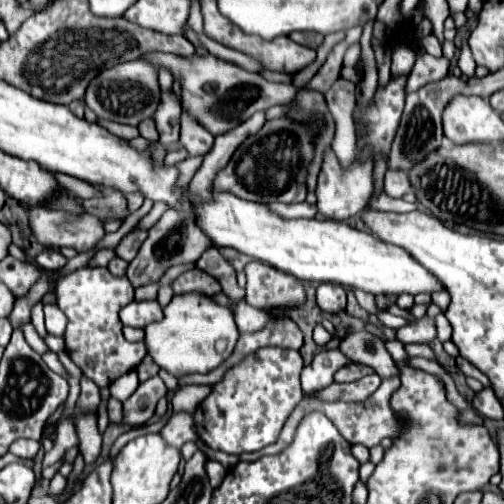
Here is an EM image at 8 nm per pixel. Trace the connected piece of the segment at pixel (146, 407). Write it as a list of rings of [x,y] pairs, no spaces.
[[[154,376],[146,382],[142,382],[136,392],[124,402],[122,410],[122,424],[128,424],[132,428],[146,424],[146,420],[154,414],[154,408],[162,396],[166,396],[168,388],[160,380],[160,376]]]

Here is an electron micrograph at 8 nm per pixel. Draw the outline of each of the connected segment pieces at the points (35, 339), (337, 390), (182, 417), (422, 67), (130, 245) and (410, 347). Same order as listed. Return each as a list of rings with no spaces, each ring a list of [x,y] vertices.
[[[24,324],[24,326],[22,326],[22,332],[24,332],[24,338],[26,338],[26,342],[30,344],[30,348],[34,348],[38,354],[46,354],[46,352],[48,352],[46,342],[38,336],[38,332],[34,330],[32,324]]]
[[[378,374],[364,376],[360,380],[346,382],[346,384],[334,382],[334,384],[326,386],[324,390],[318,390],[316,398],[324,400],[324,402],[336,402],[336,400],[342,400],[342,402],[364,402],[378,390],[380,382],[382,380],[380,380]]]
[[[172,414],[166,426],[160,430],[160,436],[164,442],[172,448],[180,448],[188,440],[196,440],[196,430],[194,430],[194,418],[190,414]]]
[[[430,54],[418,56],[418,60],[416,60],[416,64],[408,76],[406,92],[414,92],[428,82],[442,80],[448,74],[448,68],[450,68],[450,60],[446,56],[440,56],[440,58],[434,58]]]
[[[136,230],[136,232],[130,232],[126,238],[122,238],[122,242],[116,246],[116,256],[130,262],[134,260],[140,244],[146,240],[146,230]]]
[[[406,344],[406,350],[410,356],[424,356],[424,358],[434,358],[434,352],[430,350],[430,346],[424,344]]]

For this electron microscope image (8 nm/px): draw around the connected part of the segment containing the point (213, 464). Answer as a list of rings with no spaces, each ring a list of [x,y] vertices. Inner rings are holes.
[[[207,460],[205,464],[205,470],[209,478],[212,488],[218,487],[224,480],[224,474],[226,474],[226,468],[224,468],[219,462],[213,460]]]

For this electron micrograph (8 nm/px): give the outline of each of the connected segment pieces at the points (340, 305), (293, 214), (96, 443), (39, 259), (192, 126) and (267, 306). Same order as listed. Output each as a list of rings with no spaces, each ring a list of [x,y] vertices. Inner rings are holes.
[[[320,284],[316,290],[318,306],[324,312],[340,312],[346,308],[346,290],[340,284]]]
[[[274,202],[274,204],[268,204],[268,210],[278,214],[280,218],[314,218],[318,214],[316,206],[310,206],[306,202],[300,202],[300,204]]]
[[[82,414],[76,420],[78,436],[80,436],[80,452],[84,456],[86,466],[94,464],[100,456],[100,446],[102,446],[102,436],[96,428],[96,416],[94,414]]]
[[[44,250],[36,256],[36,264],[46,270],[60,270],[66,266],[66,258],[58,250]]]
[[[182,114],[182,132],[180,132],[180,144],[188,150],[188,156],[206,156],[212,150],[214,136],[198,126],[198,122],[190,122],[192,118],[186,118]]]
[[[248,262],[250,266],[246,270],[246,278],[248,278],[248,284],[246,284],[246,302],[252,304],[254,308],[260,308],[260,310],[266,310],[266,312],[272,312],[280,306],[298,306],[306,300],[306,294],[304,294],[304,288],[302,288],[302,282],[296,280],[294,276],[288,276],[264,262]]]

